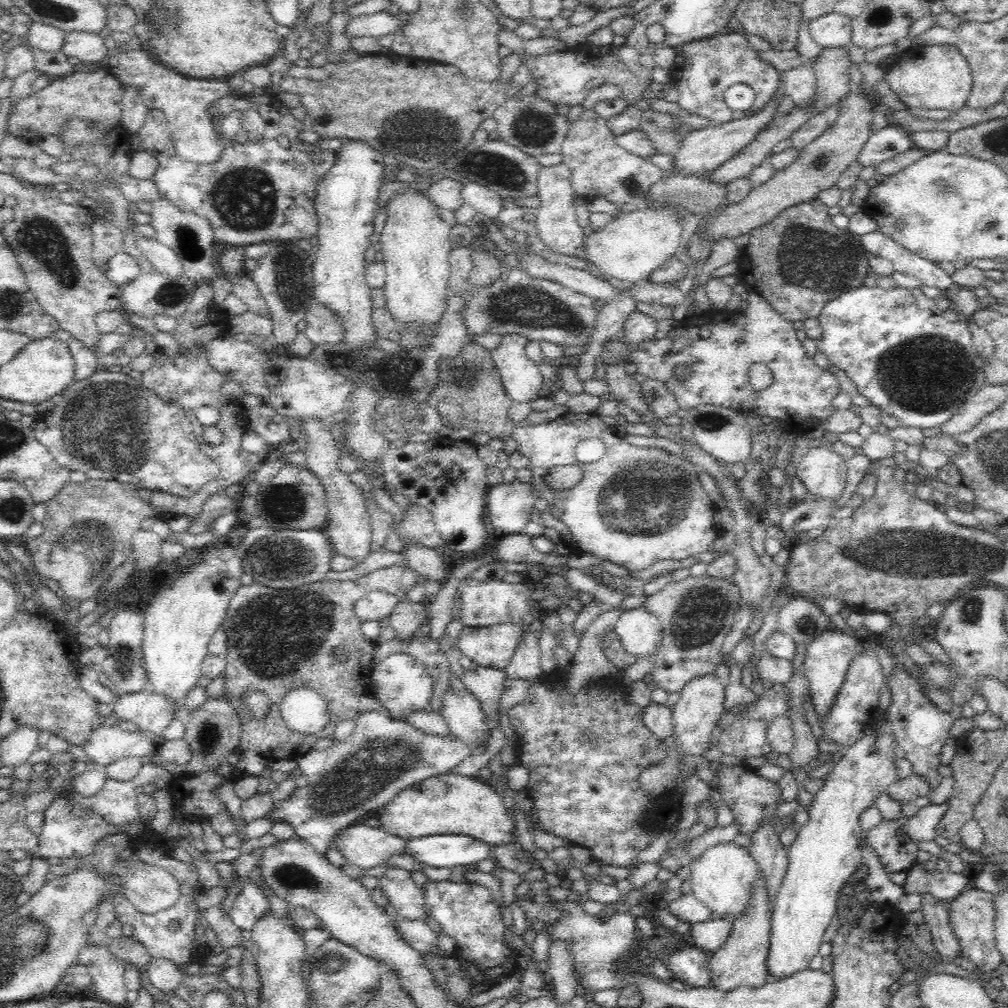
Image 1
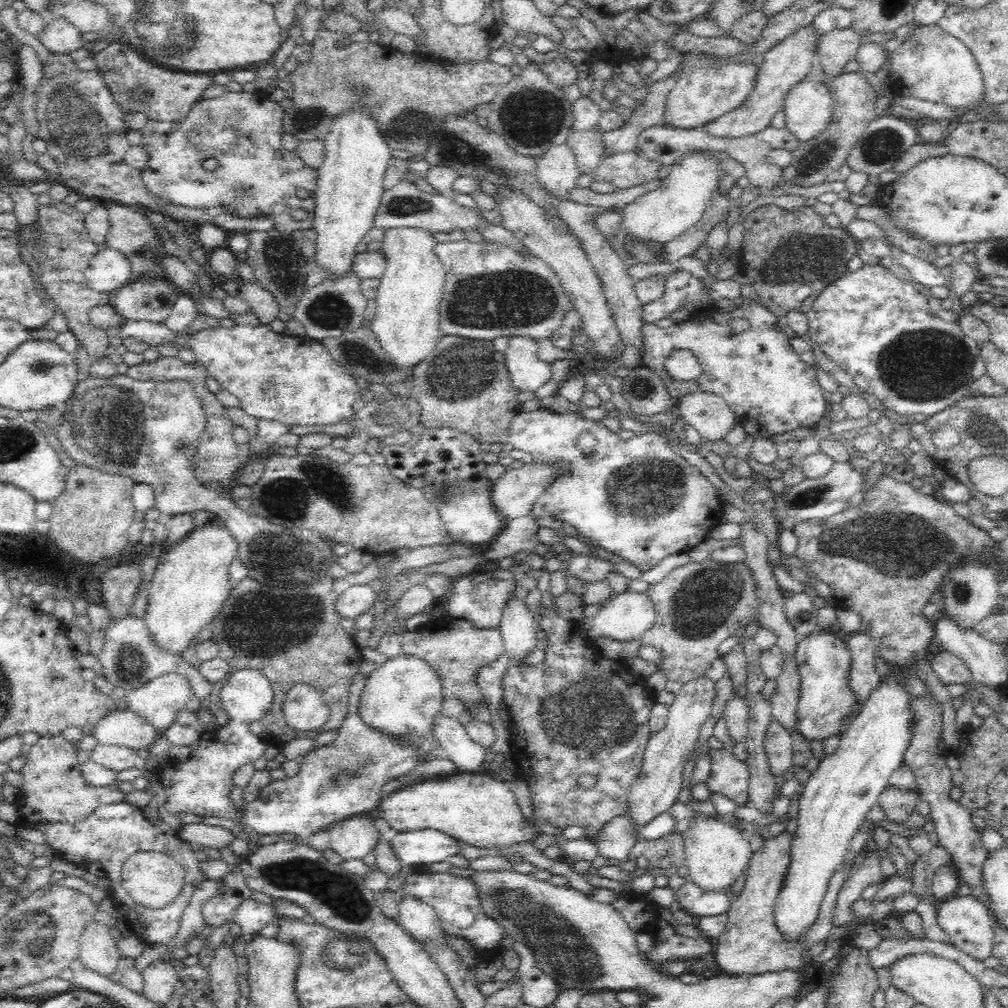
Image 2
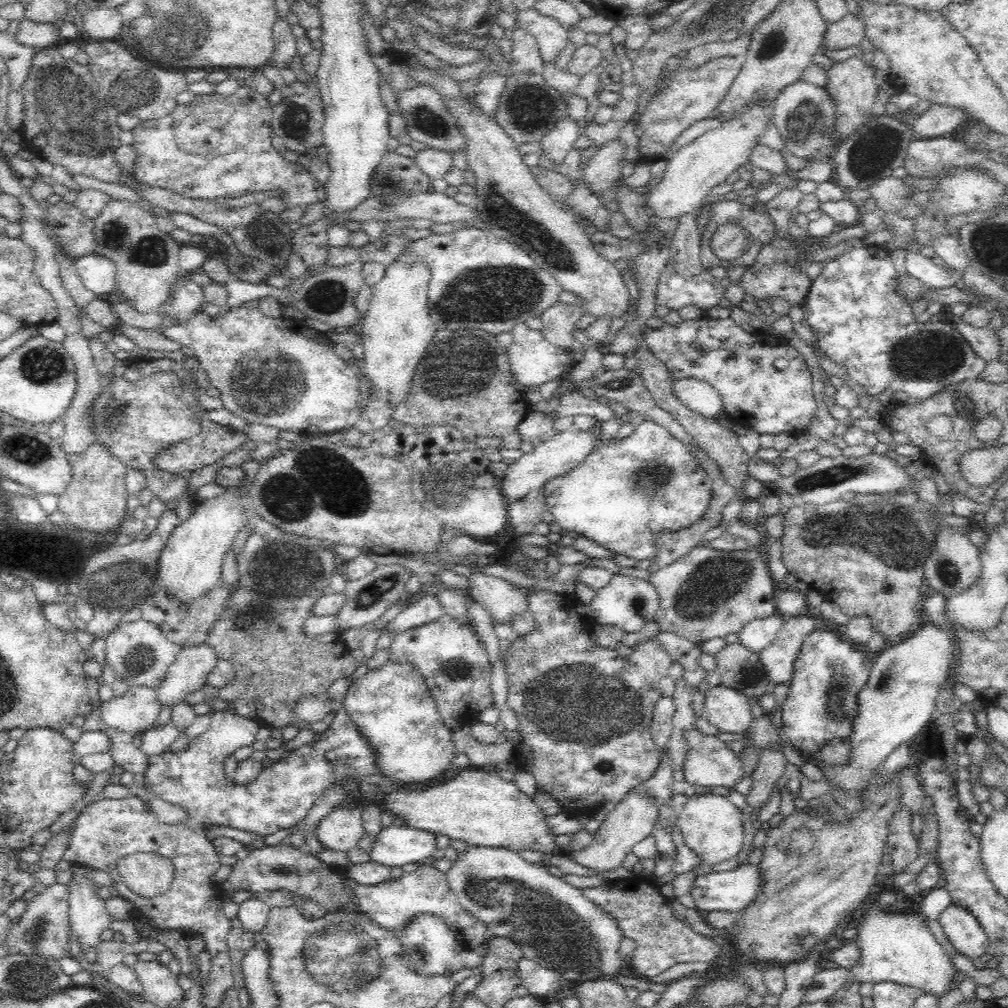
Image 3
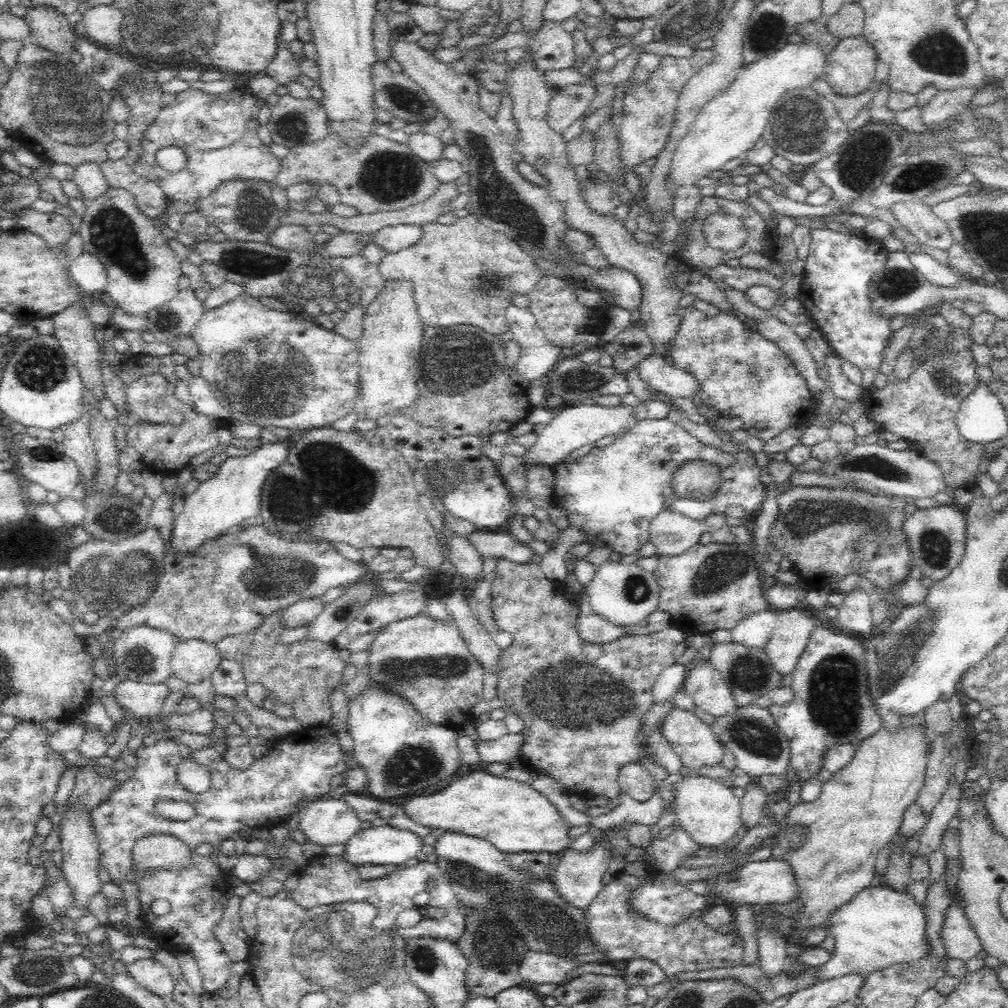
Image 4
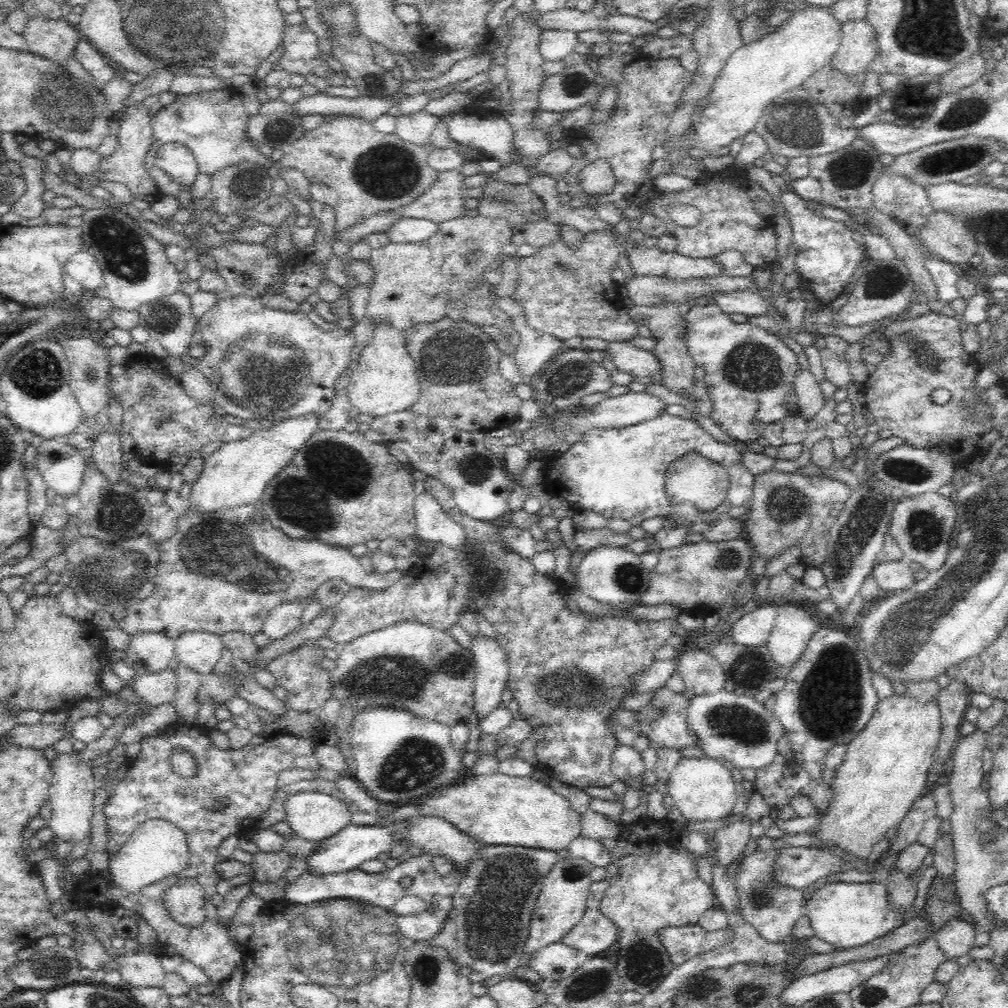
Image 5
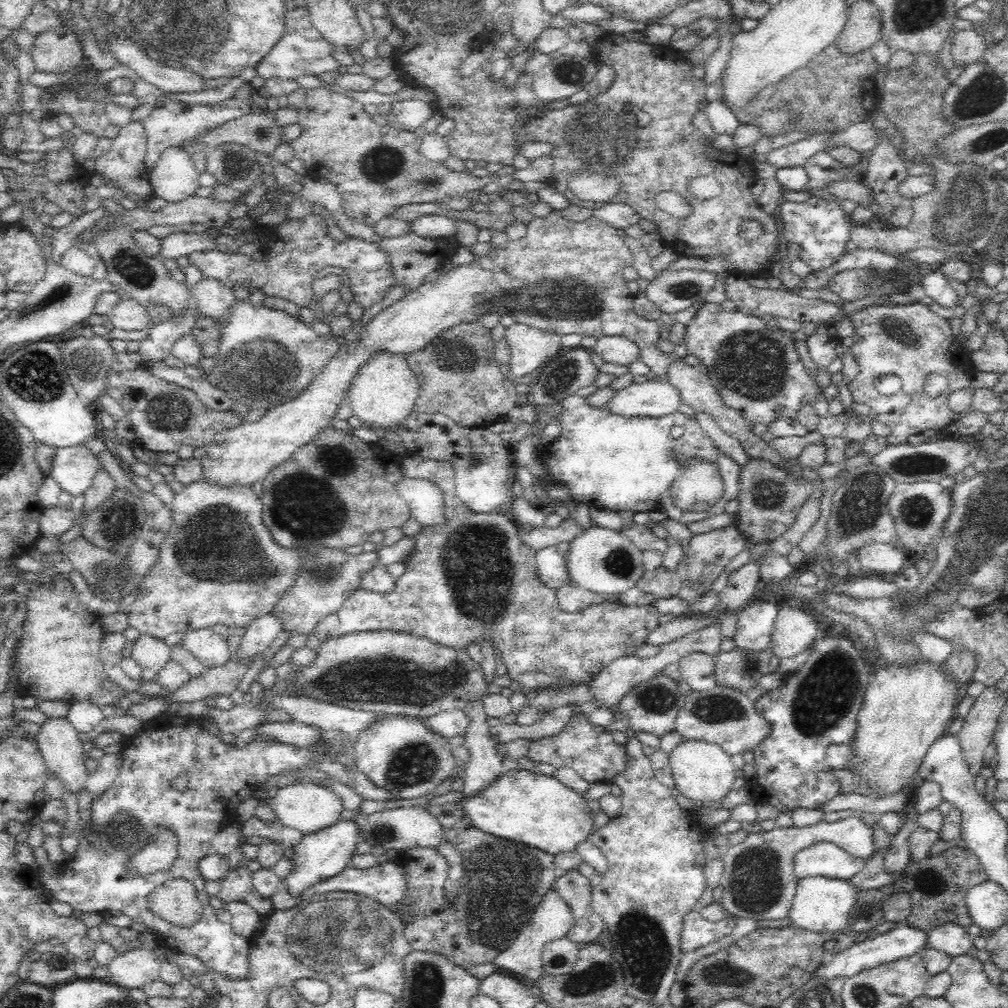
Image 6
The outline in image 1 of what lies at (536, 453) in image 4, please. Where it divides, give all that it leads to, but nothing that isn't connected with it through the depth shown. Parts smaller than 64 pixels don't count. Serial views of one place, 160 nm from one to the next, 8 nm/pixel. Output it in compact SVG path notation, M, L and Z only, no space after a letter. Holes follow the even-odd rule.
M518 480L512 484L489 487L486 498L485 520L491 534L497 538L511 534L526 534L531 508L537 496L530 483Z

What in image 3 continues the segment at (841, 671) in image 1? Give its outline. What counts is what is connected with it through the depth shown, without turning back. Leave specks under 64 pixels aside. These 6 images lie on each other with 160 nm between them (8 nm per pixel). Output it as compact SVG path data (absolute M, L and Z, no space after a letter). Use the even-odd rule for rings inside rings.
M816 630L804 638L781 713L784 733L808 761L819 762L819 753L828 742L850 737L859 692L868 683L872 668L864 650L832 632Z

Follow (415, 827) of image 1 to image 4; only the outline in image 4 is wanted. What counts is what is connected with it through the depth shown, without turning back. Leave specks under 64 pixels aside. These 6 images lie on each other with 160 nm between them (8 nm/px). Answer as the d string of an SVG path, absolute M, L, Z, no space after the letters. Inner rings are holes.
M460 766L450 780L426 788L428 794L408 798L401 806L408 818L432 829L489 840L496 848L512 854L549 852L553 855L571 846L570 826L548 798L530 783L468 769Z

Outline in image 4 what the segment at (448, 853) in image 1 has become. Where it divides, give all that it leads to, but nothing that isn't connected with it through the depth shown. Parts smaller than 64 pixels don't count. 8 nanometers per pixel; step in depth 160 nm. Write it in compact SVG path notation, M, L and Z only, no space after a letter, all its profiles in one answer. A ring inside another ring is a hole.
M388 824L379 827L366 825L345 844L343 858L357 866L403 866L412 858L422 857L424 845L422 838L412 831Z

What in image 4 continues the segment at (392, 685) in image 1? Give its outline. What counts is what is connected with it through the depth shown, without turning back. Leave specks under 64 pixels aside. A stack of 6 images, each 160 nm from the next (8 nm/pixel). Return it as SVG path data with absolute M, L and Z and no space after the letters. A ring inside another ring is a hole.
M380 685L369 686L348 698L347 730L354 740L354 758L368 777L371 797L396 798L428 794L426 788L438 786L454 777L459 769L456 729L424 718L403 696Z

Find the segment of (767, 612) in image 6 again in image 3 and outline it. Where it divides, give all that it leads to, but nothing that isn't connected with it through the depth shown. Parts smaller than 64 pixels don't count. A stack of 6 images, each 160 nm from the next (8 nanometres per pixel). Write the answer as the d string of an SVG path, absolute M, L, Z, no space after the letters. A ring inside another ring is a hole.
M777 614L748 624L739 633L739 644L756 654L764 651L776 639L784 620Z

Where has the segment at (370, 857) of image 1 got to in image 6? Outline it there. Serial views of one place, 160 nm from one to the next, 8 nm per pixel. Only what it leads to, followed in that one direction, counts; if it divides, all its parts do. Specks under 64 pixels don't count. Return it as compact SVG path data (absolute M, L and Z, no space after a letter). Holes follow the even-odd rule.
M311 781L296 783L279 789L272 800L272 809L285 827L293 828L301 836L311 835L326 827L331 827L342 819L342 798L334 791L318 786Z

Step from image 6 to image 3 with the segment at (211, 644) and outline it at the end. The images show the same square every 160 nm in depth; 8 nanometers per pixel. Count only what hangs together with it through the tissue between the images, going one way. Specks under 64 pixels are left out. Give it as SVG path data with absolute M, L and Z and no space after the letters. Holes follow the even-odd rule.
M205 643L186 647L167 674L152 687L162 709L176 708L187 702L187 697L207 684L208 674L217 662L215 651Z

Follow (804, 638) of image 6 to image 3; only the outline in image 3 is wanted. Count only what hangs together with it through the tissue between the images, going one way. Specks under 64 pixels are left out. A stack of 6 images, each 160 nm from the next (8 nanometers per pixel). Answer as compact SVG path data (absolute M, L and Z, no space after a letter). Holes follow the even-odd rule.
M806 616L784 620L776 639L757 654L770 684L790 683L804 638L816 630L816 622Z

